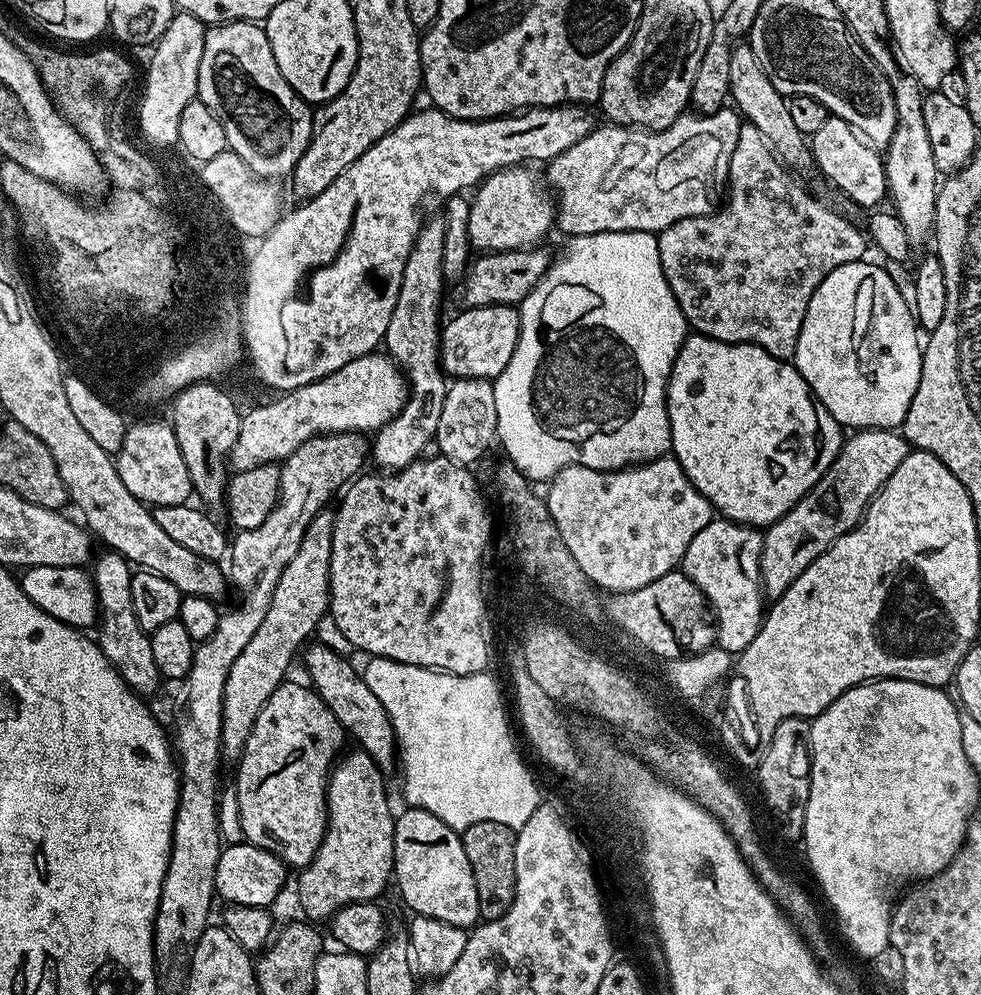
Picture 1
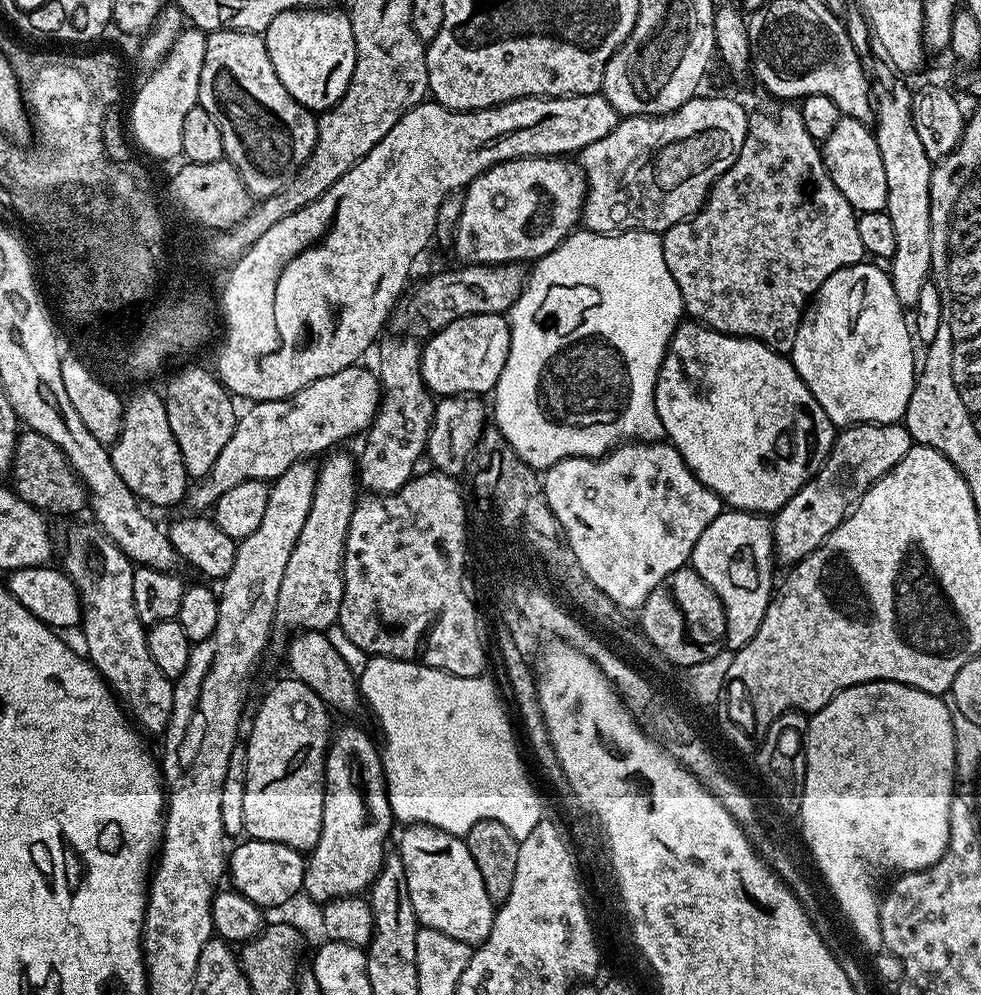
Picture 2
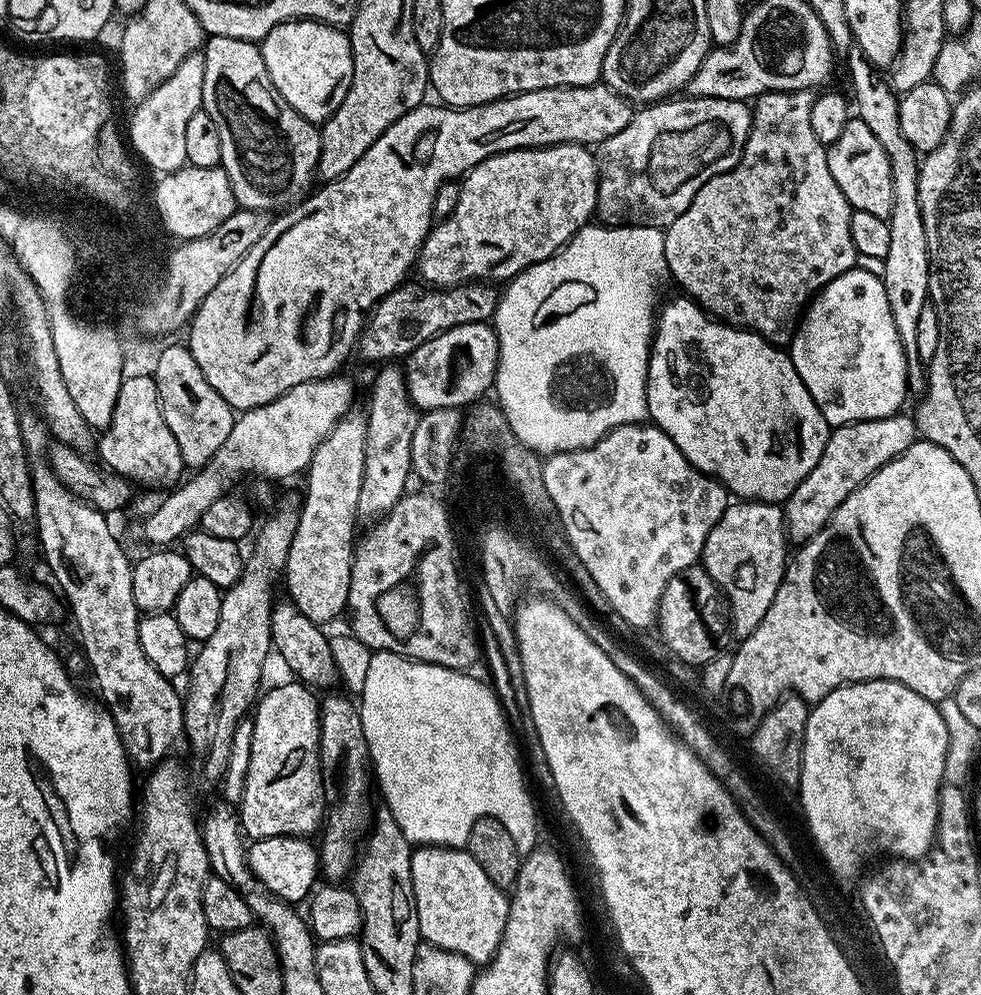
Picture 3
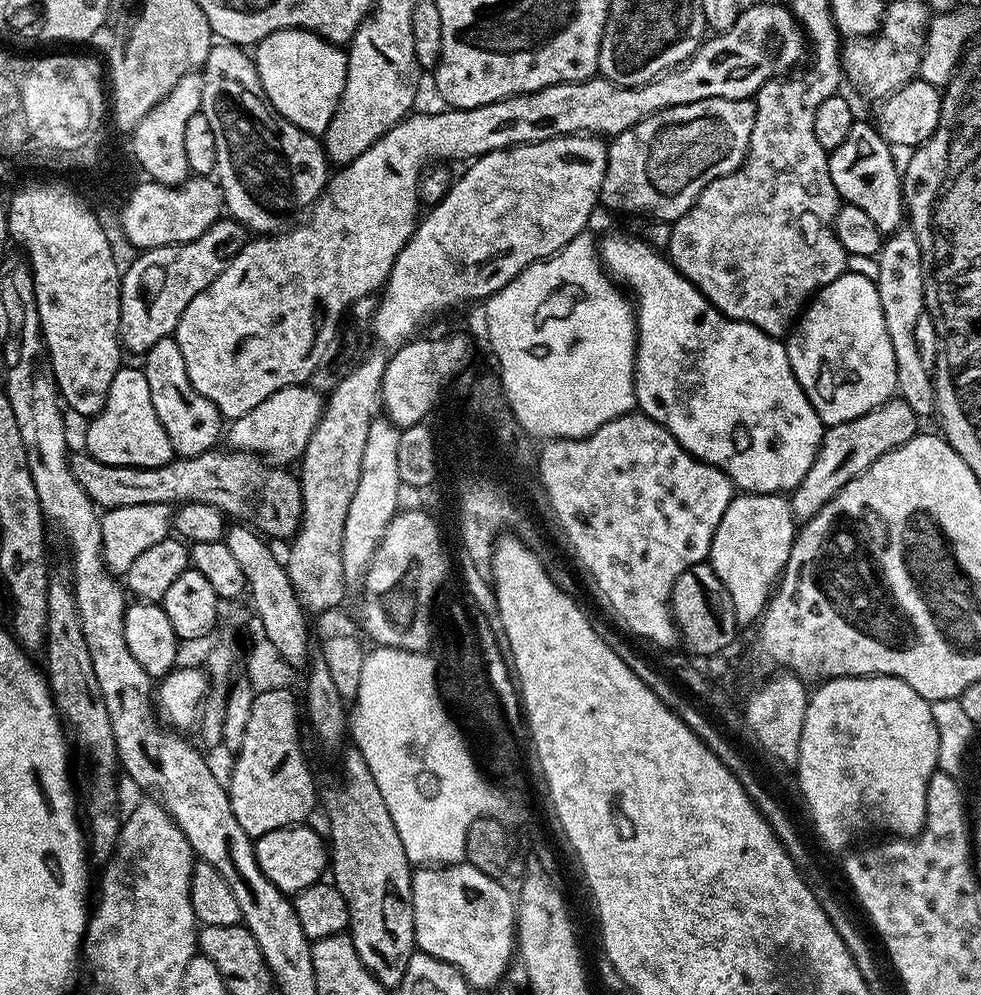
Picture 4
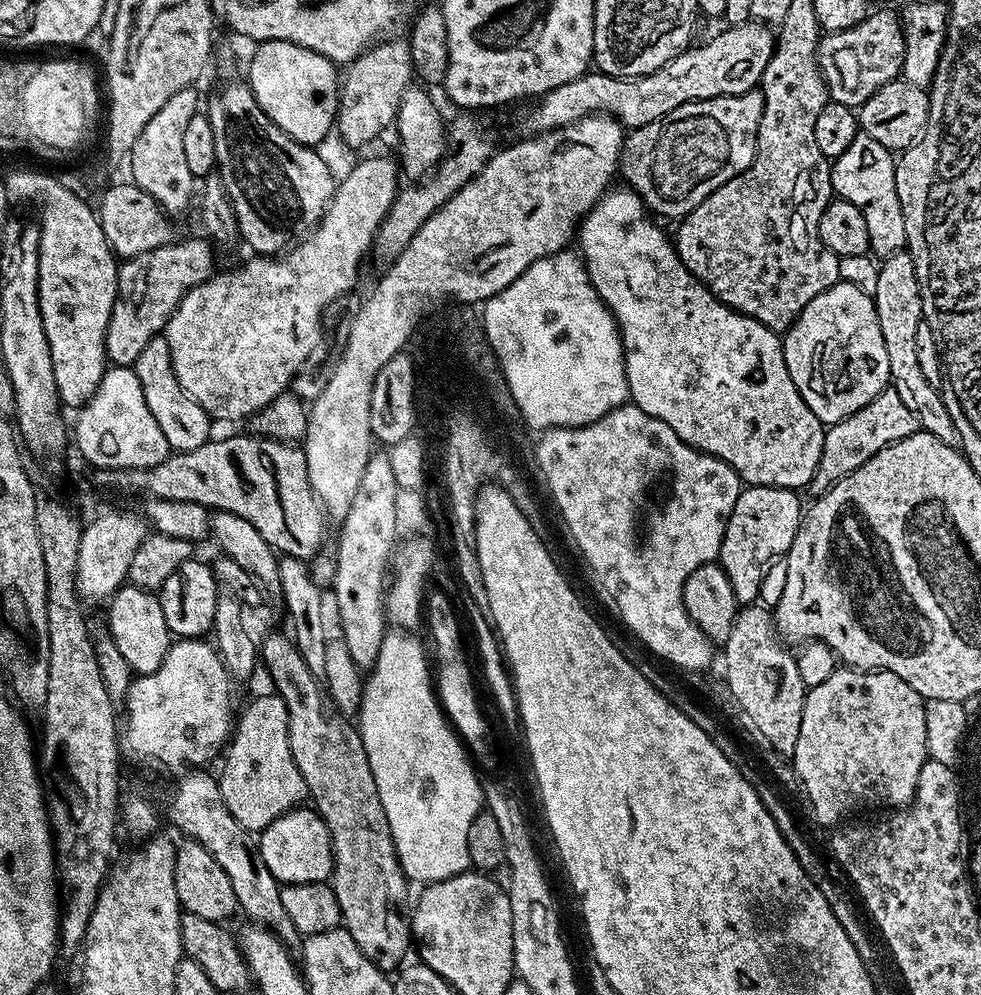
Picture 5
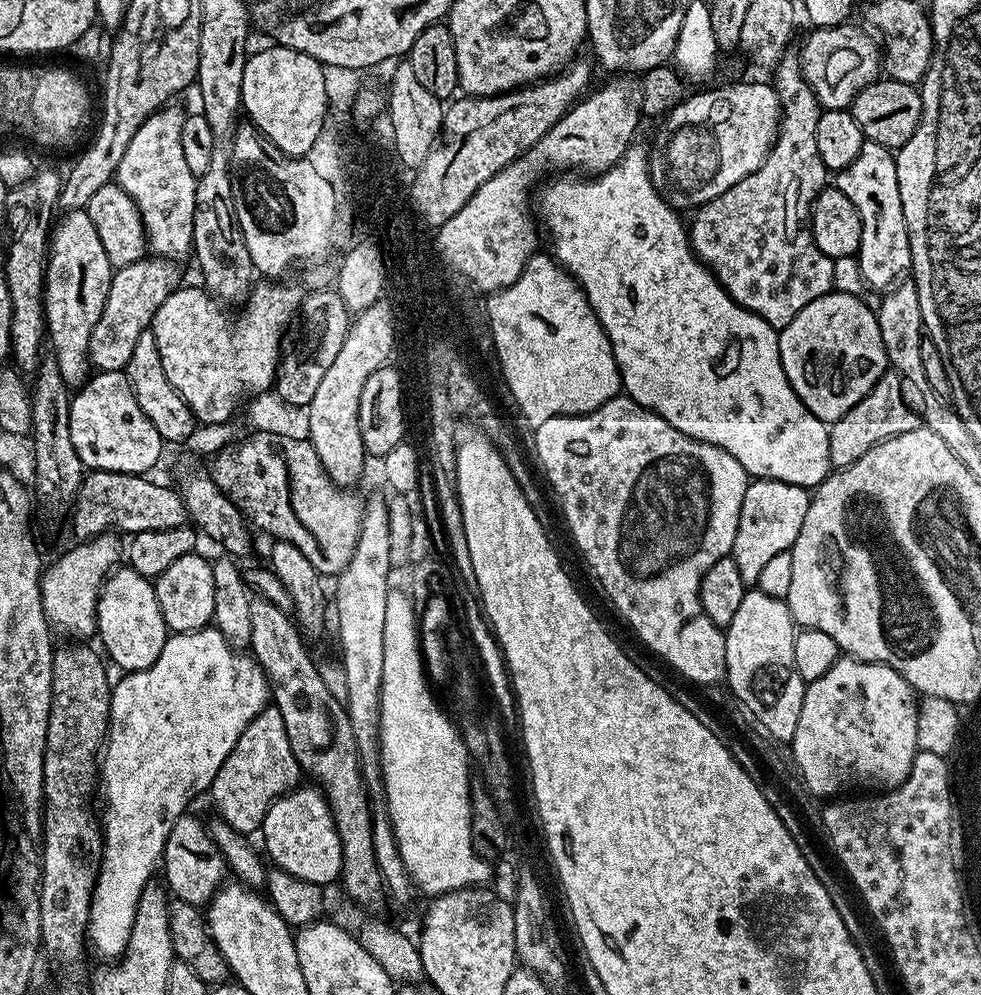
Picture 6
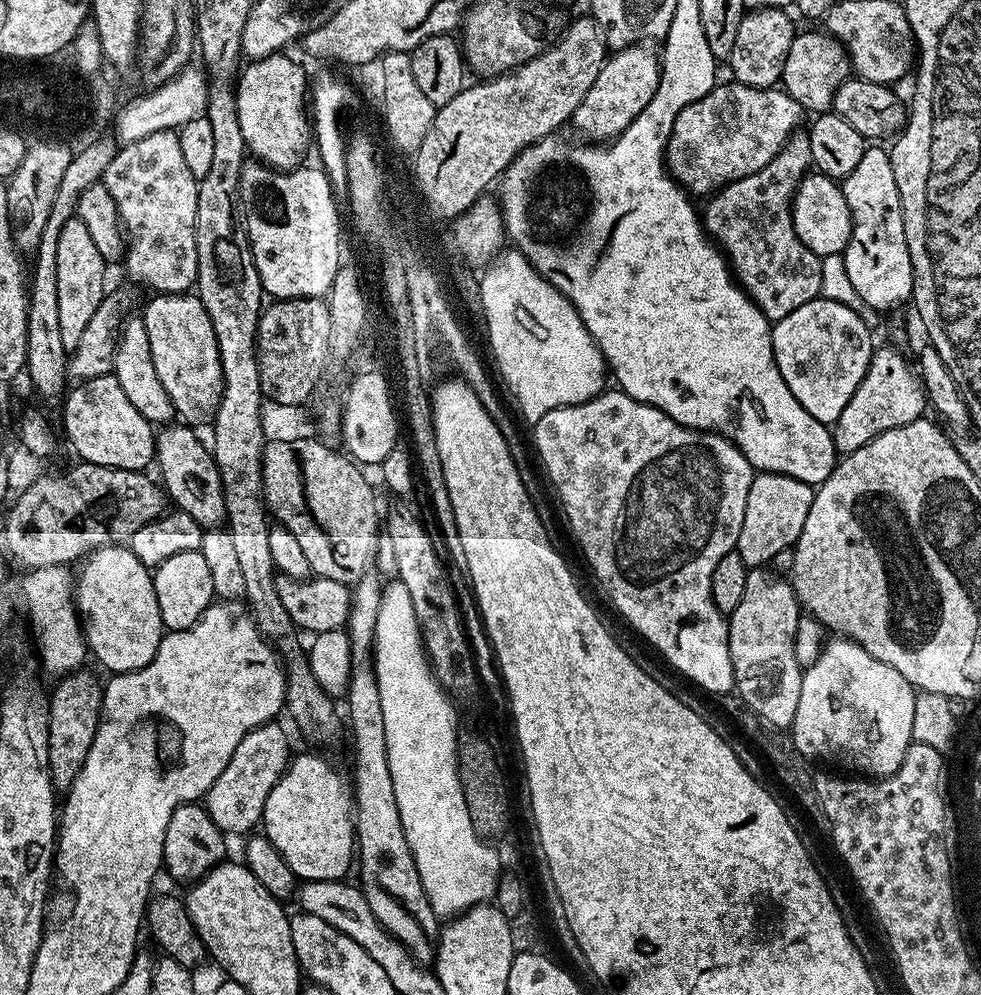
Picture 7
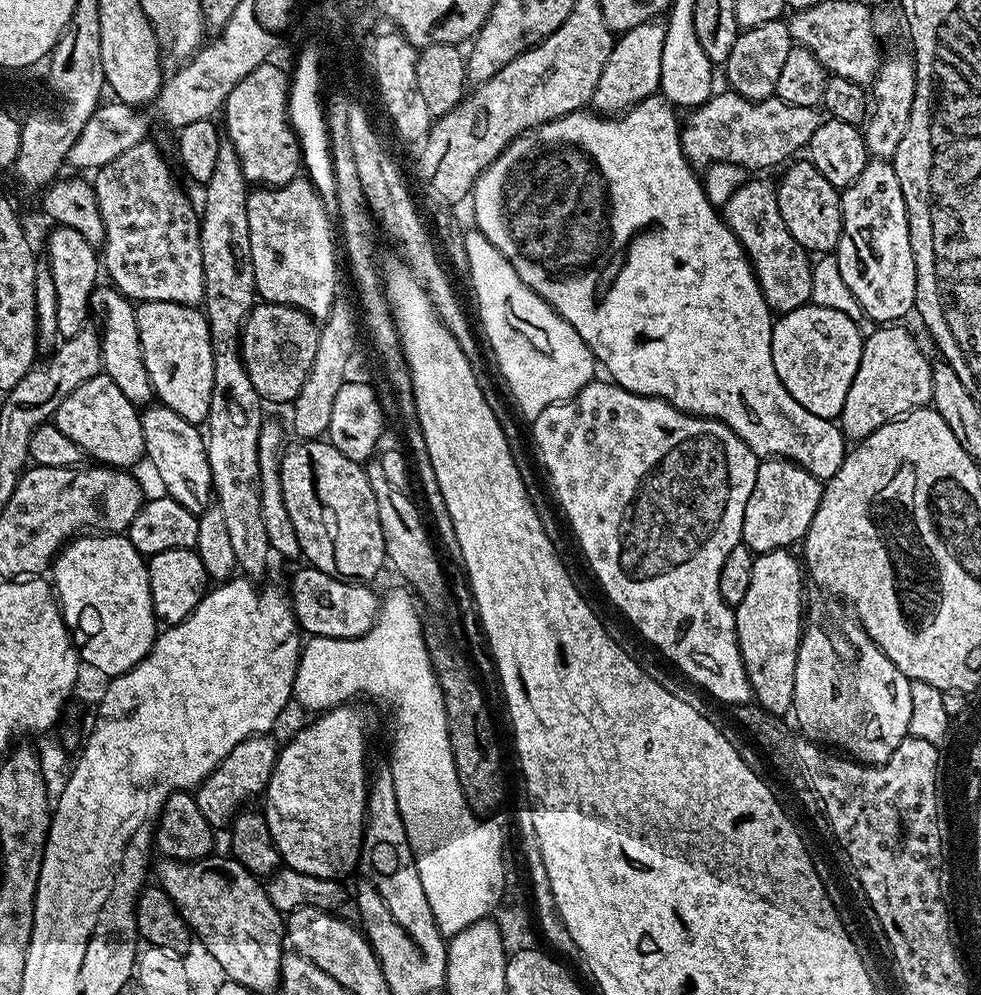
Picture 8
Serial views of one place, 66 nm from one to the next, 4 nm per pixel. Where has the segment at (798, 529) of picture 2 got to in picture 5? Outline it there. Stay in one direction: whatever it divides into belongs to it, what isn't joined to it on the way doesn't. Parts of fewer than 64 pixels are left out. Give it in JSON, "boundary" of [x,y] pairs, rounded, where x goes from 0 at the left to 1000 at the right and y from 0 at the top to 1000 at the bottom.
{"boundary":[[[908,388],[901,390],[899,396],[883,404],[879,412],[871,412],[871,416],[858,420],[852,426],[843,427],[838,444],[838,460],[834,460],[832,475],[826,487],[827,497],[829,499],[838,497],[846,488],[862,480],[862,476],[871,476],[875,468],[887,464],[887,460],[891,460],[895,452],[919,440],[928,440],[937,433],[939,433],[939,428],[936,420],[928,416],[927,410],[919,405],[919,400],[915,400],[915,396]]]}

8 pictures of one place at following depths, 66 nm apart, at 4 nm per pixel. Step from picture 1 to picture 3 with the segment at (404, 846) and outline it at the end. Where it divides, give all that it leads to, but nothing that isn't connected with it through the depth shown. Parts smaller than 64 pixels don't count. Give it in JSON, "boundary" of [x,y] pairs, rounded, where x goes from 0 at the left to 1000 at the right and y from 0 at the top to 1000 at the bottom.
{"boundary":[[[425,851],[420,857],[418,882],[422,890],[429,946],[451,955],[459,955],[463,959],[471,959],[471,963],[475,963],[483,971],[496,969],[508,955],[510,944],[516,935],[520,905],[515,893],[504,890],[504,886],[495,882],[491,870],[487,870],[487,866],[483,866],[481,859],[473,852]]]}

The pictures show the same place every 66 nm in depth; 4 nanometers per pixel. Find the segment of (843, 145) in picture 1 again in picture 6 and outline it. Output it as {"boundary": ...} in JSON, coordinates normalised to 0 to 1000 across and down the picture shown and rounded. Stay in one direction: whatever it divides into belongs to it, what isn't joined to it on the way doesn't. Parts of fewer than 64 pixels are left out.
{"boundary":[[[882,140],[871,163],[851,174],[850,187],[862,195],[866,203],[871,203],[871,211],[875,211],[875,219],[879,219],[879,243],[875,254],[878,279],[887,288],[896,291],[910,288],[930,268],[924,219],[919,215],[919,199],[915,191],[912,156],[906,150]]]}

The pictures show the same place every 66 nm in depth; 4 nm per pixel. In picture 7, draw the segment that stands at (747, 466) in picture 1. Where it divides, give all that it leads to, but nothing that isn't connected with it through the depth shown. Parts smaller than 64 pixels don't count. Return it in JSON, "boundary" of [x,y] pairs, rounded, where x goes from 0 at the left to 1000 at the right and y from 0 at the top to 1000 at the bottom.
{"boundary":[[[668,93],[667,98],[663,98],[659,111],[654,111],[654,115],[650,115],[650,119],[642,123],[639,131],[623,143],[616,143],[611,147],[603,143],[586,145],[585,142],[578,141],[575,135],[564,135],[532,151],[520,163],[520,167],[508,182],[508,204],[510,212],[514,215],[517,240],[526,244],[523,245],[525,252],[531,253],[538,260],[538,264],[554,281],[560,281],[587,309],[597,332],[601,332],[606,344],[612,349],[617,367],[622,371],[623,377],[624,374],[628,377],[628,382],[632,385],[629,386],[631,393],[637,394],[650,404],[673,410],[695,428],[731,434],[732,437],[739,438],[762,461],[765,468],[772,475],[792,474],[805,480],[813,480],[813,484],[834,488],[842,480],[846,480],[854,465],[854,455],[845,427],[834,424],[834,420],[830,420],[830,416],[823,414],[818,404],[813,404],[813,400],[805,396],[805,388],[801,388],[789,360],[787,326],[748,280],[748,274],[738,254],[718,232],[715,214],[712,209],[709,213],[708,207],[704,205],[706,202],[702,194],[685,180],[679,168],[681,140],[691,114],[692,111],[683,103],[679,103],[679,98],[673,98],[672,94]]]}

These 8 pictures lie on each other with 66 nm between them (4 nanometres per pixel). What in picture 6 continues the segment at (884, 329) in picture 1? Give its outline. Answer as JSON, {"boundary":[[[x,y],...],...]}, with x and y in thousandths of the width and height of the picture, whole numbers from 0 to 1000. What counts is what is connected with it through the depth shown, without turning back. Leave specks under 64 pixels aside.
{"boundary":[[[849,291],[844,293],[838,299],[826,304],[826,308],[818,308],[818,312],[813,312],[813,316],[809,316],[809,324],[805,324],[800,330],[794,331],[793,337],[795,339],[797,372],[801,372],[801,380],[805,384],[805,388],[811,393],[817,404],[819,404],[819,406],[822,407],[822,409],[835,420],[835,422],[841,424],[847,424],[854,420],[858,420],[858,416],[862,416],[862,412],[866,412],[866,408],[879,404],[879,400],[883,400],[883,396],[887,396],[887,392],[893,387],[895,380],[901,377],[905,370],[905,357],[899,348],[899,336],[895,332],[892,313],[890,313],[888,309],[885,311],[875,298],[867,297],[864,293]]]}

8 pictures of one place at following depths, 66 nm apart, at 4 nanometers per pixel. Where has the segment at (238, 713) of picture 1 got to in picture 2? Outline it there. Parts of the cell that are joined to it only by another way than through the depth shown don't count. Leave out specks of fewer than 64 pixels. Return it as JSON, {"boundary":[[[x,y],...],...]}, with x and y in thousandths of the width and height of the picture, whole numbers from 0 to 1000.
{"boundary":[[[341,454],[333,459],[335,462],[330,467],[325,467],[316,517],[312,517],[308,537],[304,537],[296,565],[292,565],[287,589],[283,589],[282,632],[333,633],[347,621],[351,592],[351,546],[365,502],[365,466],[353,455]]]}

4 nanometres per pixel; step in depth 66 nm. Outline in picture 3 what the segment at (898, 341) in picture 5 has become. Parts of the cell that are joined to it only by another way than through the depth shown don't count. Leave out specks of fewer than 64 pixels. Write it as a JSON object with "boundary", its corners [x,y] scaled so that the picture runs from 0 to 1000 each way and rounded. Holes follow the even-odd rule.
{"boundary":[[[869,50],[864,56],[864,72],[869,75],[867,99],[872,116],[883,127],[887,127],[891,139],[899,143],[903,159],[907,159],[909,176],[909,213],[903,219],[907,227],[907,251],[899,262],[899,280],[903,287],[903,304],[907,304],[907,316],[911,316],[911,328],[915,328],[915,340],[926,361],[926,389],[938,396],[944,390],[944,370],[936,360],[936,320],[940,308],[947,305],[946,296],[946,240],[944,227],[940,227],[940,215],[936,203],[936,175],[938,161],[936,154],[919,135],[916,126],[916,105],[914,93],[904,83],[893,84],[891,65],[880,52]],[[873,99],[873,101],[872,101]]]}

